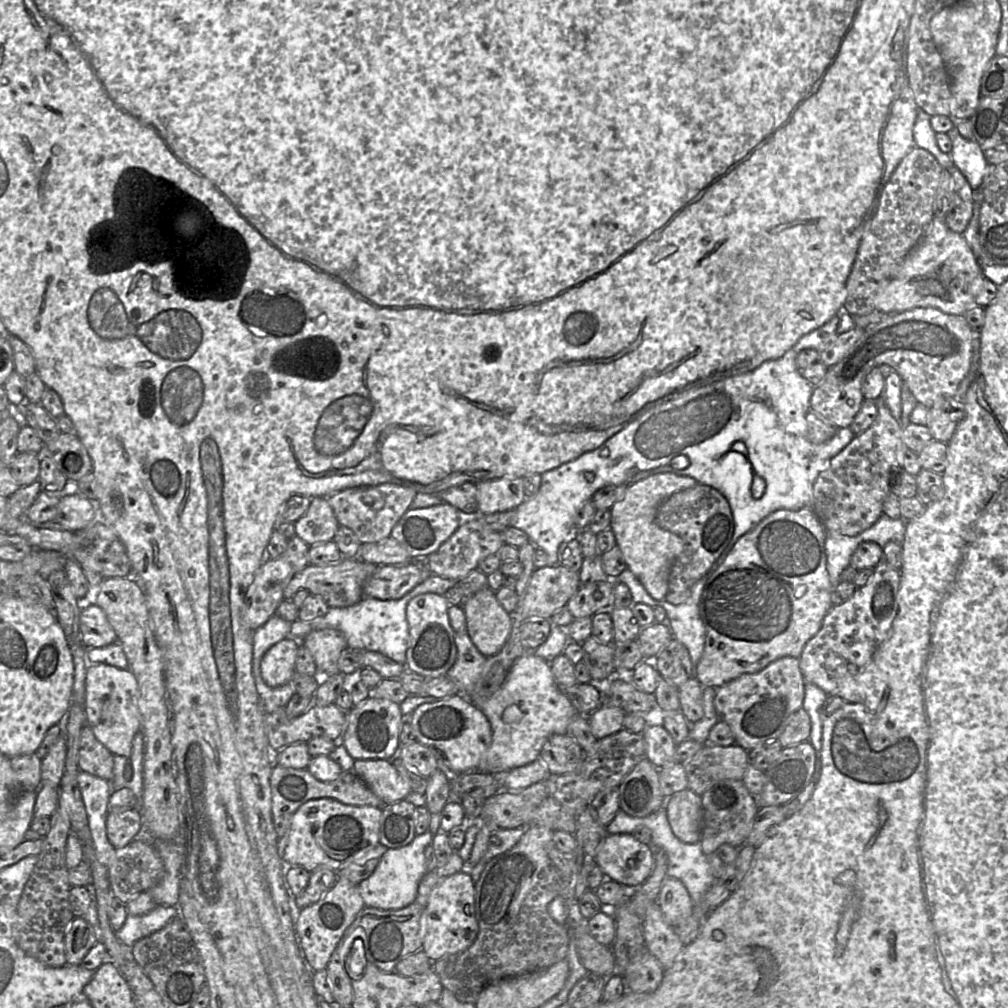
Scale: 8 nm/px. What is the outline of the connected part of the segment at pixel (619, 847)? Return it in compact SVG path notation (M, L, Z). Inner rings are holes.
M606 833L597 846L595 860L606 877L631 891L652 873L653 848L636 840L632 834Z

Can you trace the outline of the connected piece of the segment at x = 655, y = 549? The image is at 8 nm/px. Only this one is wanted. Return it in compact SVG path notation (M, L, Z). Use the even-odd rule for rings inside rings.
M656 473L626 487L623 496L610 508L610 528L622 551L627 568L655 600L666 600L672 566L684 549L682 539L663 529L656 521L658 507L674 493L691 488L698 482L686 475Z

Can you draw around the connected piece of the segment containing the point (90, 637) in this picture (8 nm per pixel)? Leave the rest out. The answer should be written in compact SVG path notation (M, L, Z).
M84 602L79 616L82 644L86 648L104 647L117 642L117 635L105 612L93 602Z

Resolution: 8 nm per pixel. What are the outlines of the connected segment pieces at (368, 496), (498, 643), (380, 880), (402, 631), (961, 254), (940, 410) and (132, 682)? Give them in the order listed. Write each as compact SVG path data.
M384 483L370 487L353 487L334 493L328 497L340 525L350 528L361 543L376 543L390 537L394 526L411 508L417 495L411 487L392 483Z
M488 586L463 602L466 631L473 644L485 657L498 653L508 639L511 615L498 602Z
M429 831L418 834L406 846L387 848L372 874L358 884L365 907L380 910L399 910L410 905L416 898L421 879L428 872L424 856L426 846L432 843Z
M432 574L424 582L417 585L404 597L397 600L380 600L365 597L359 603L342 608L330 608L326 615L310 621L297 620L292 623L291 637L297 641L314 630L332 628L342 632L348 647L381 653L399 664L406 665L407 649L409 647L409 624L406 610L409 601L417 595L435 593L444 596L458 581Z
M934 217L918 244L874 299L875 310L901 313L916 307L935 307L944 313L963 315L975 305L978 285L985 279L982 266L962 234L953 232L943 218Z
M956 398L945 399L928 409L926 427L930 430L934 440L947 444L958 424L964 419L965 414L962 400Z
M103 663L88 667L85 679L86 722L97 740L113 755L129 756L131 753L133 738L141 728L138 694L137 680L129 669Z

